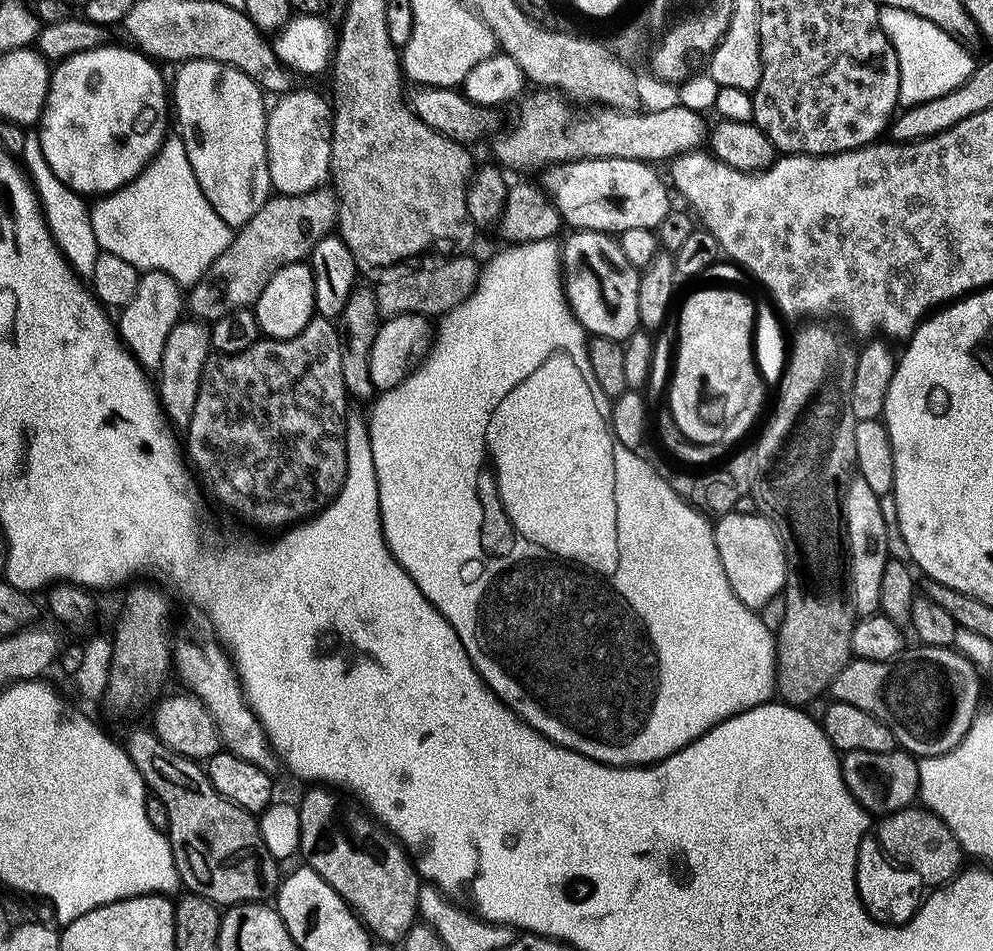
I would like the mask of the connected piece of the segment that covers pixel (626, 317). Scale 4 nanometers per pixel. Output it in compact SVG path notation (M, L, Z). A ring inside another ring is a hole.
M576 230L568 241L563 241L560 253L562 265L562 283L564 297L568 300L568 307L576 315L576 321L583 326L585 333L592 336L605 336L624 342L640 328L638 318L638 282L640 272L632 264L627 264L626 254L622 254L619 243L606 232L586 232Z

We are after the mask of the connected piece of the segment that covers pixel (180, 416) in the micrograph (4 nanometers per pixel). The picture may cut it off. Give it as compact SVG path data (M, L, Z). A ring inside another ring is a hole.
M182 318L170 330L162 354L158 357L158 364L160 364L160 384L158 380L160 407L167 421L173 427L187 427L194 412L194 402L198 402L198 386L202 378L202 370L213 351L209 329L207 323L197 322L192 318Z

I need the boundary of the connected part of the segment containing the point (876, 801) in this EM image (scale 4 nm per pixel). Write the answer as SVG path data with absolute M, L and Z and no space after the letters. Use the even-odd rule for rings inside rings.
M866 750L845 752L840 756L842 778L850 790L850 794L869 814L883 818L892 812L909 807L917 799L920 790L918 770L920 765L917 757L910 752L893 750L874 754Z

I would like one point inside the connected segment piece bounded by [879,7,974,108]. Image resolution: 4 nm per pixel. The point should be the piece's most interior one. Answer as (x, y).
(932, 63)

